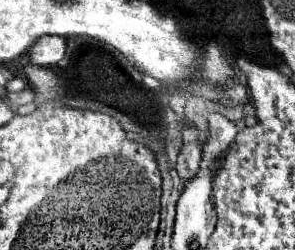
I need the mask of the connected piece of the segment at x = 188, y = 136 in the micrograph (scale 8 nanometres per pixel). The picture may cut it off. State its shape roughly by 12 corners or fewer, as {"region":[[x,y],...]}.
{"region":[[197,129],[183,133],[185,145],[177,157],[181,185],[199,173],[201,149]]}

